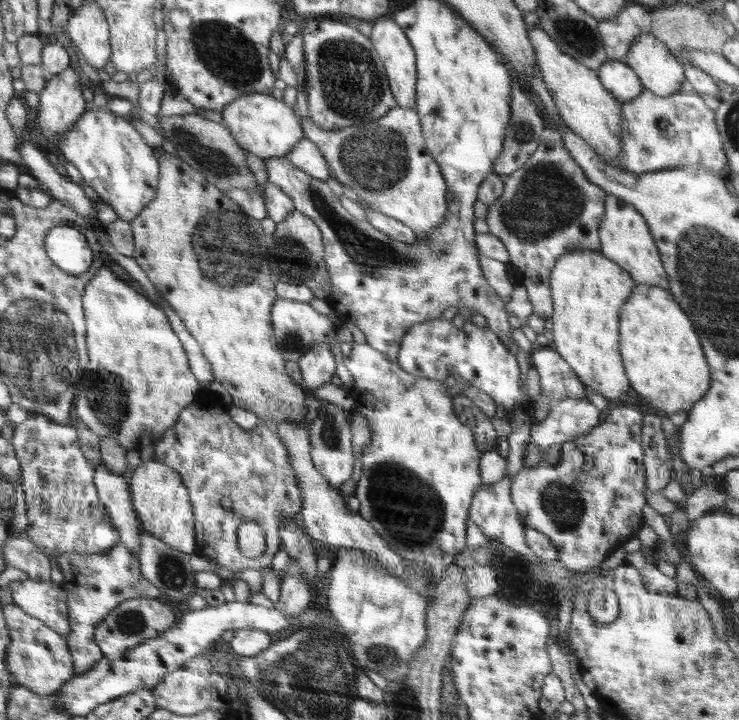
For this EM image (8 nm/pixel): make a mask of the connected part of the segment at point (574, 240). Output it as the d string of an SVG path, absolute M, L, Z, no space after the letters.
M544 128L538 148L522 168L508 175L502 194L488 207L488 232L499 238L509 254L508 264L516 284L527 289L533 313L542 319L553 316L549 273L556 259L568 251L601 251L599 232L607 192L590 182L584 170L563 153L558 130Z

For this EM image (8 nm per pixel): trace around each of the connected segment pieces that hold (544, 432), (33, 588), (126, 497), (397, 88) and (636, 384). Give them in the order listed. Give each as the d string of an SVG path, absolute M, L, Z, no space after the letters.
M566 397L566 399L552 403L549 412L544 420L532 425L530 434L530 442L538 448L543 460L552 444L562 445L570 439L589 434L591 429L596 428L603 419L602 412L588 399L574 399L574 397Z
M26 579L10 583L12 602L61 635L70 634L66 587L53 581Z
M102 462L95 468L93 481L99 501L108 511L110 523L117 528L120 543L126 545L138 560L140 520L132 506L128 476L114 473Z
M388 15L373 21L372 31L369 36L376 54L384 65L387 77L389 78L389 88L396 99L397 106L402 108L416 108L416 58L414 47L410 44L408 37L402 28L396 24L393 17Z
M648 284L635 285L619 318L619 350L632 393L646 399L658 415L690 412L711 385L709 365L692 320L669 291Z

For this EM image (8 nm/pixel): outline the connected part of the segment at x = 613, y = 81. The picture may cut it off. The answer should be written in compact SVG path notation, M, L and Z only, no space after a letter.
M606 61L597 68L604 89L618 101L630 101L644 90L638 75L624 61Z

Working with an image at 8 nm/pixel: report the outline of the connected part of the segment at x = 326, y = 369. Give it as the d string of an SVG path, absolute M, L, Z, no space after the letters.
M314 344L297 362L303 386L314 390L330 382L335 374L336 356L326 344Z

